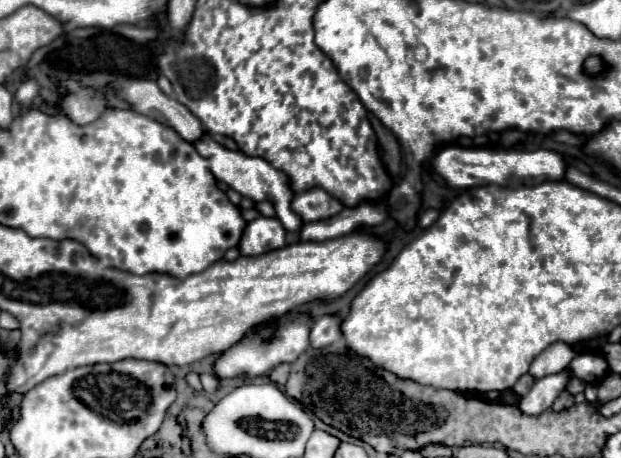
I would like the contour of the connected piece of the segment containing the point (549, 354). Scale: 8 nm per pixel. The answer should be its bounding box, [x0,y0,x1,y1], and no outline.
[530,341,574,379]

